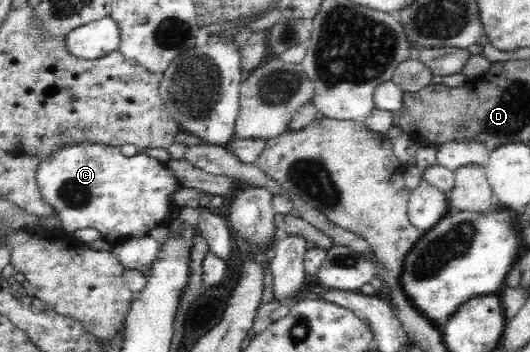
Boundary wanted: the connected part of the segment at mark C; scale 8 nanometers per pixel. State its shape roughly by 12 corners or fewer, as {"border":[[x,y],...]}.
{"border":[[83,143],[39,162],[44,202],[112,245],[182,209],[170,167]]}

